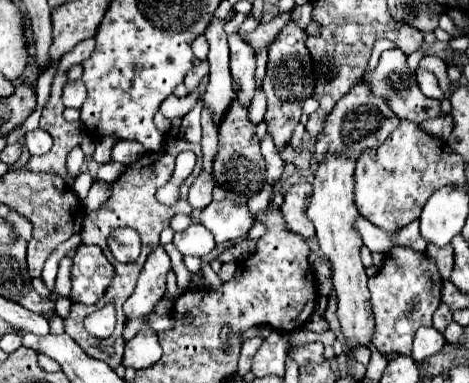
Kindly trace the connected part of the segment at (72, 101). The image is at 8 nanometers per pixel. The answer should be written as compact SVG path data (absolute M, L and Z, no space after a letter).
M72 81L72 83L64 85L64 91L62 91L64 107L80 109L82 103L84 103L84 99L86 99L86 87L82 85L82 81Z

